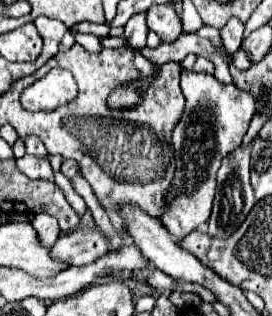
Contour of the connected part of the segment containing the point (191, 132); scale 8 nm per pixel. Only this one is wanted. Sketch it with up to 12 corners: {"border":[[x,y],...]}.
{"border":[[181,68],[175,175],[163,227],[207,223],[221,161],[255,103],[247,91]]}

